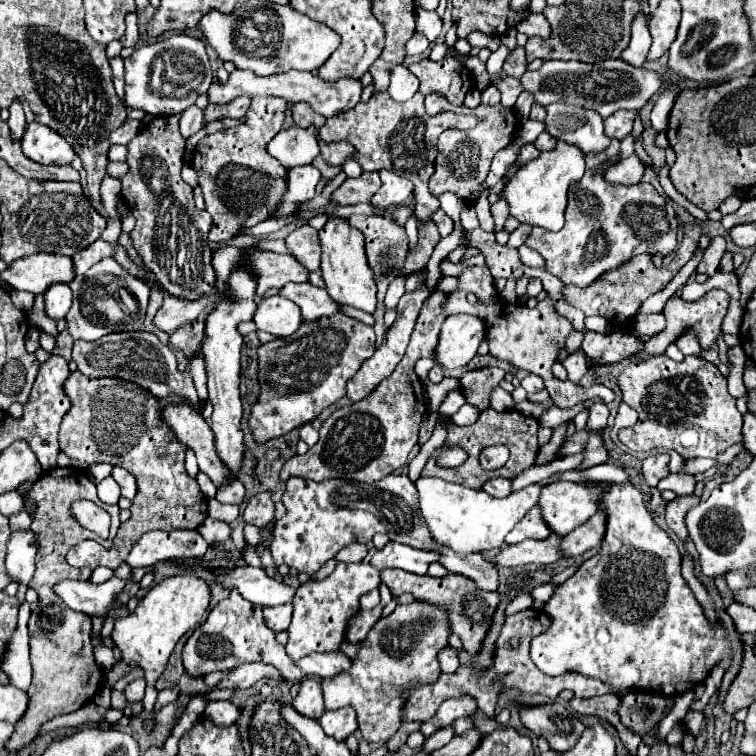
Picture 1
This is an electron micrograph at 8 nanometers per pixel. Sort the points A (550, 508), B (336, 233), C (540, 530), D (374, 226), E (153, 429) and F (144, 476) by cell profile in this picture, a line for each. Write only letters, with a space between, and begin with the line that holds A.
A
B
C
D
E F

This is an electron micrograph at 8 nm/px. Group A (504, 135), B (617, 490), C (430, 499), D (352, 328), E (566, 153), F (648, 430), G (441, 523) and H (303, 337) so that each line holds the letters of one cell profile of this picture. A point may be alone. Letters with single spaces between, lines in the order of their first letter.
A
B
C G
D H
E
F

